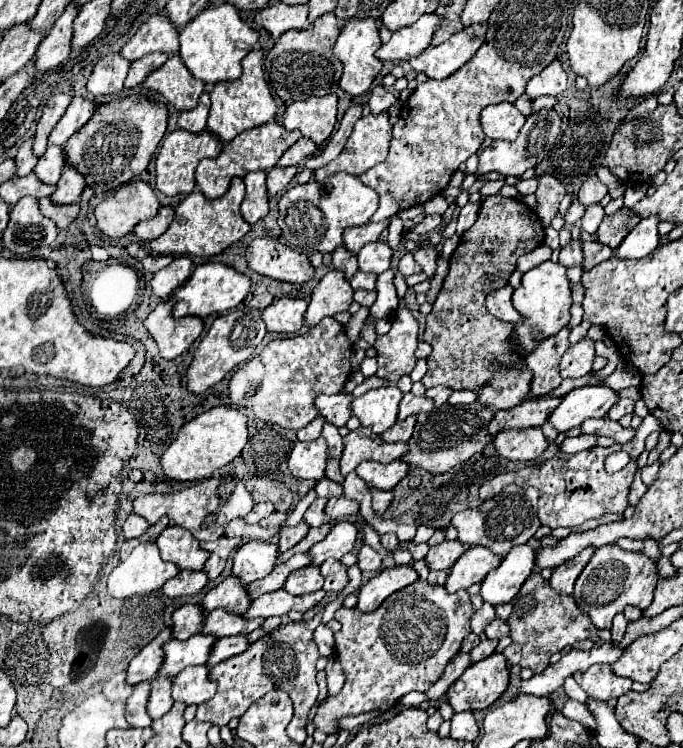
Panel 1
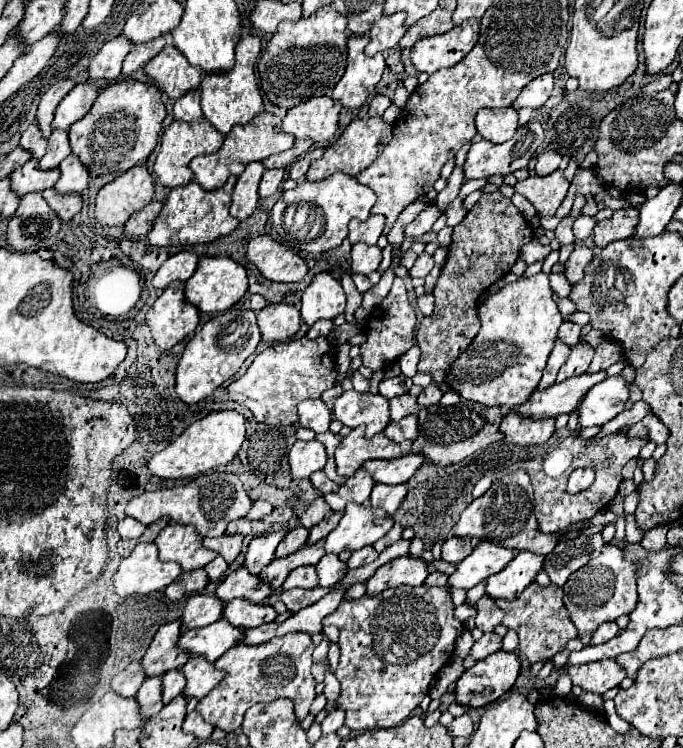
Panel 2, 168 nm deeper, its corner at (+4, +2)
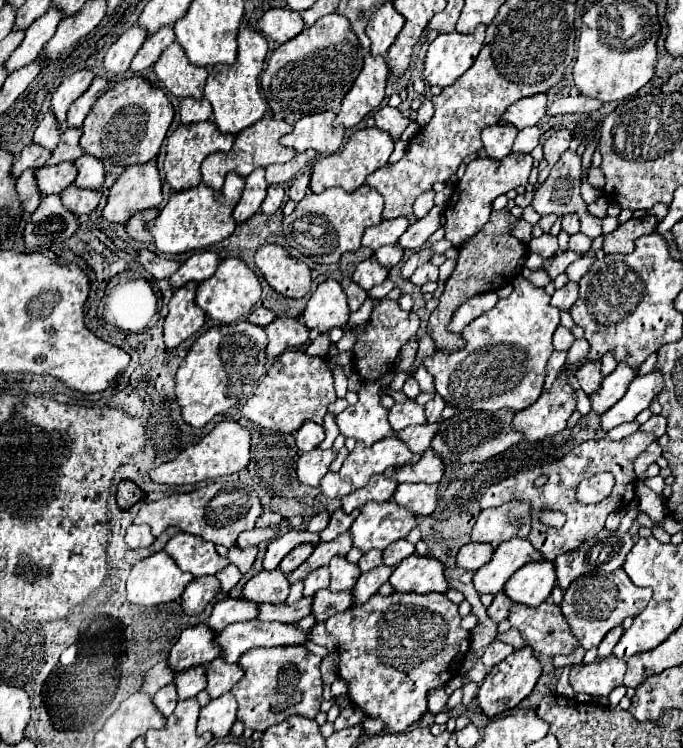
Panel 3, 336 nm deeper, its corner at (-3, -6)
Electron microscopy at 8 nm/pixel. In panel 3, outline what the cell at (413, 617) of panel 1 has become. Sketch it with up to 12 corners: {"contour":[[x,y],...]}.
{"contour":[[374,594],[328,618],[350,700],[404,732],[460,674],[444,594]]}

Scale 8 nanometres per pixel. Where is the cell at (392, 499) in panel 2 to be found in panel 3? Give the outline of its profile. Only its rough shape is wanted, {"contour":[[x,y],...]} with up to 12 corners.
{"contour":[[398,484],[392,502],[432,514],[438,484]]}

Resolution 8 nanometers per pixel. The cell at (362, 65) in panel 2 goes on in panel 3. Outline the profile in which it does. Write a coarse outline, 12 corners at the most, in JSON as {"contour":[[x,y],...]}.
{"contour":[[366,54],[336,124],[352,128],[384,100],[390,68]]}

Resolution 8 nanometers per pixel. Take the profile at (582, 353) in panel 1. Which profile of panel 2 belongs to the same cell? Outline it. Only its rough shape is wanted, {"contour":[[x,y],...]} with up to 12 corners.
{"contour":[[573,346],[567,362],[559,368],[557,382],[585,374],[593,348]]}

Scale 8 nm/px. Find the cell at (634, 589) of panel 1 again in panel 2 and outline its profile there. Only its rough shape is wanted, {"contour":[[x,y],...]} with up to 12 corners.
{"contour":[[607,544],[569,576],[563,602],[583,644],[637,604],[635,566]]}

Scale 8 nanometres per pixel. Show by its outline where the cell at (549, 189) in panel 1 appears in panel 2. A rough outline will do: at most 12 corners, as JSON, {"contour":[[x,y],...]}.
{"contour":[[541,152],[537,156],[537,174],[545,176],[559,168],[557,152]]}

